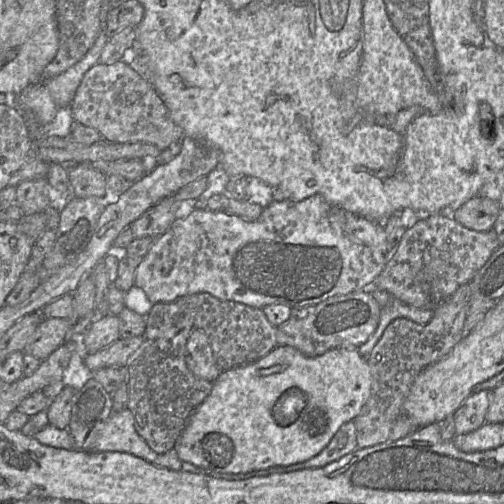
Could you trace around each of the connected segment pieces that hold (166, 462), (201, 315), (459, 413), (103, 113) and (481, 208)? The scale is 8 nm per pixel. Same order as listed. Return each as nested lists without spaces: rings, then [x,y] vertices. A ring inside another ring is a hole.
[[[129,409],[112,413],[98,431],[90,451],[129,453],[156,466],[175,471],[180,471],[184,464],[196,467],[194,464],[182,461],[175,449],[166,453],[157,453],[152,450],[137,433],[134,416]]]
[[[208,293],[187,295],[174,302],[183,304],[190,311],[194,329],[207,335],[221,371],[256,361],[277,346],[277,327],[268,321],[262,308],[220,300]]]
[[[492,390],[472,392],[453,413],[455,435],[472,432],[486,423],[486,413],[491,401]]]
[[[125,60],[113,64],[97,63],[89,69],[76,90],[70,110],[74,122],[96,129],[109,142],[144,142],[162,151],[184,137],[183,130],[173,122],[154,87],[134,71]]]
[[[475,196],[458,207],[453,215],[464,227],[485,232],[492,230],[500,210],[501,206],[497,201]]]

